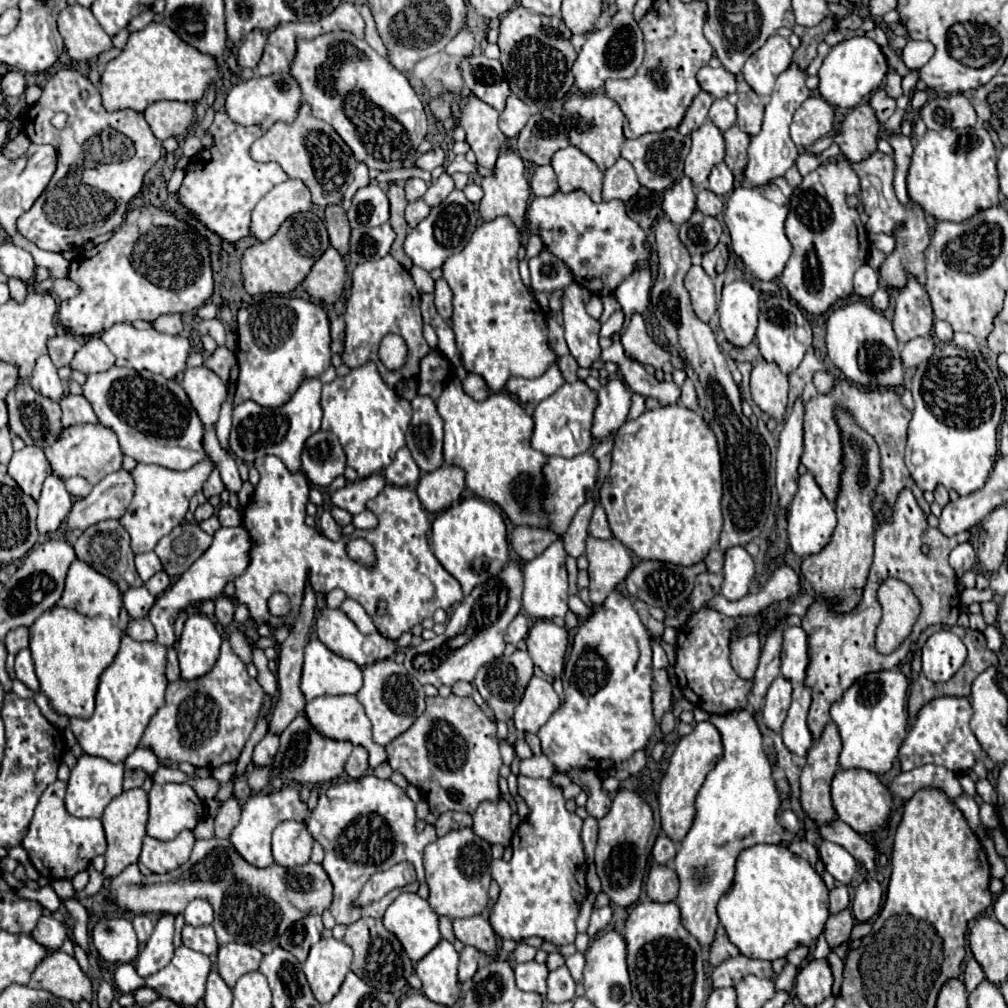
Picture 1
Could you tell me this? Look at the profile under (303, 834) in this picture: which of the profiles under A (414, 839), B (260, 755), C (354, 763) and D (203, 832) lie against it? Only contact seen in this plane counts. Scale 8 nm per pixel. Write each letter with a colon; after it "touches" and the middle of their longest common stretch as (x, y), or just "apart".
A: touches (309, 831)
B: apart
C: apart
D: apart

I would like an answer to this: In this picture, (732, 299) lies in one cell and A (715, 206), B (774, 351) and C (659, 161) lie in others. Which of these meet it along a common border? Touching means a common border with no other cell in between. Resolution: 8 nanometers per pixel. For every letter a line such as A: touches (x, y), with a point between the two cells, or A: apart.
A: apart
B: touches (758, 318)
C: apart

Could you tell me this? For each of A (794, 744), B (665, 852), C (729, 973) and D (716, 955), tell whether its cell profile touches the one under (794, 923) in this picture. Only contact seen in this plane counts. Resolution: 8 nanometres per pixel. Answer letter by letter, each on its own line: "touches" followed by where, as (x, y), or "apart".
A: apart
B: apart
C: touches (755, 958)
D: touches (729, 937)

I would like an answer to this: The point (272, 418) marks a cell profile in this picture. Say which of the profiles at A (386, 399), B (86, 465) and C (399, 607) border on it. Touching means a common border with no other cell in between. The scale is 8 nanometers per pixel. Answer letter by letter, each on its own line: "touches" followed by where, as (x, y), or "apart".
A: touches (320, 407)
B: apart
C: touches (280, 459)

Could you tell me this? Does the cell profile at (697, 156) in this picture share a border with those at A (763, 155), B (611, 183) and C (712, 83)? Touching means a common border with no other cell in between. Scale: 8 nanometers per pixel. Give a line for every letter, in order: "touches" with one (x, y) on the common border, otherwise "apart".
A: apart
B: apart
C: apart

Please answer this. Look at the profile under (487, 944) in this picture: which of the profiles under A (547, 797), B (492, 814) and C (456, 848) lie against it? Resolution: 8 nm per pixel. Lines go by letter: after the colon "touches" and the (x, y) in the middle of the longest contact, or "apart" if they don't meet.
A: touches (491, 926)
B: apart
C: touches (467, 916)

